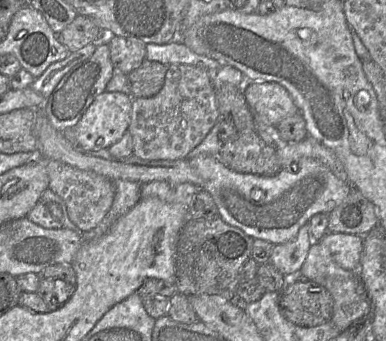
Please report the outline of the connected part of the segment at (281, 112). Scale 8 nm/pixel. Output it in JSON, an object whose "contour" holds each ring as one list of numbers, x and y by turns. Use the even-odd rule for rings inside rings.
{"contour":[[247,82,242,89,256,120,277,126,286,117,299,113,289,92,275,82]]}

